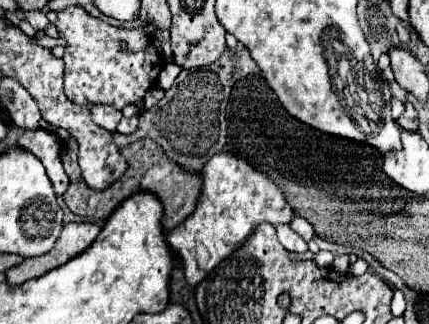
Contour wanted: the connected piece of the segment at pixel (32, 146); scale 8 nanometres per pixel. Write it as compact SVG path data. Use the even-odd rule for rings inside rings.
M38 129L38 131L22 131L20 137L20 147L34 151L34 155L44 163L46 173L54 185L56 195L64 195L68 189L68 177L64 173L62 161L60 161L60 141L56 139L54 133Z

